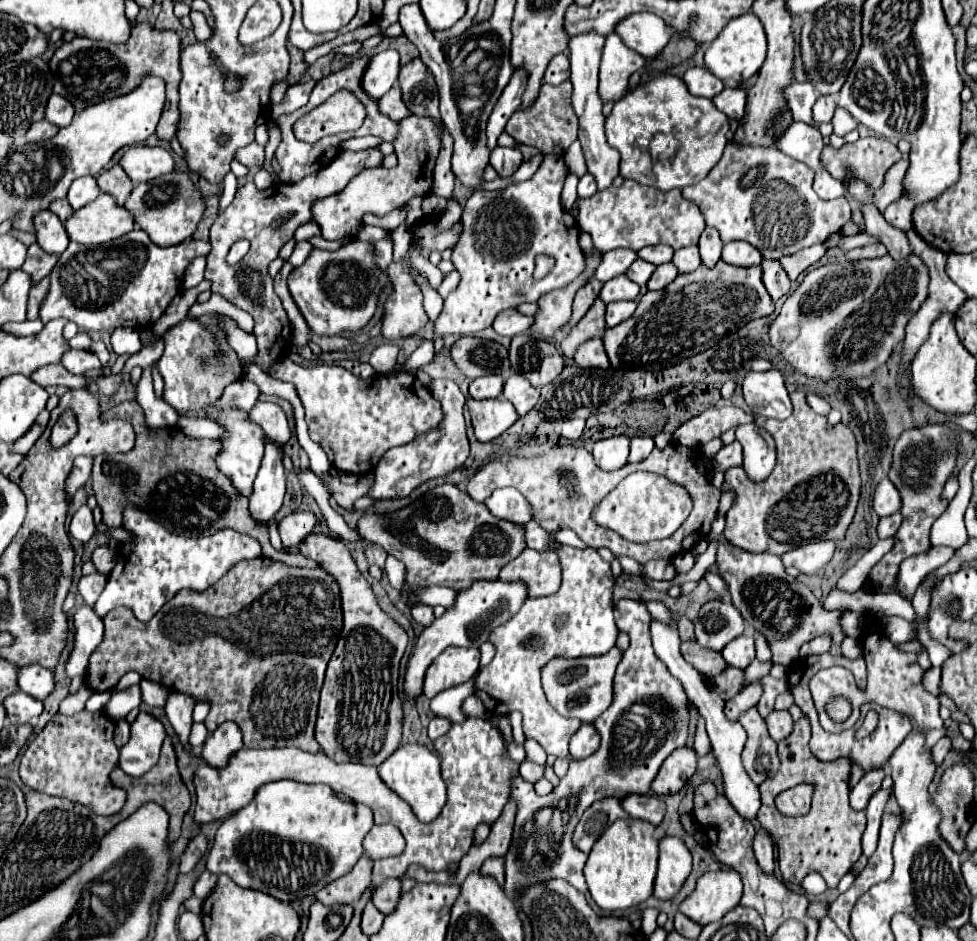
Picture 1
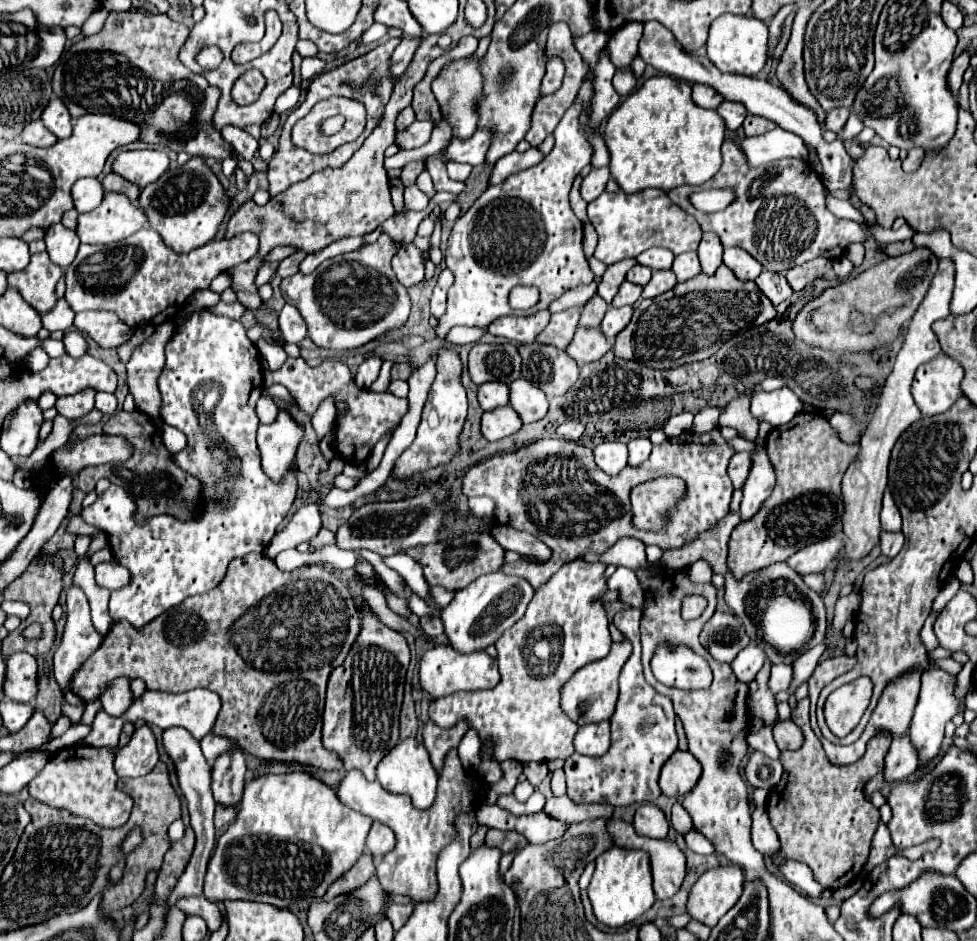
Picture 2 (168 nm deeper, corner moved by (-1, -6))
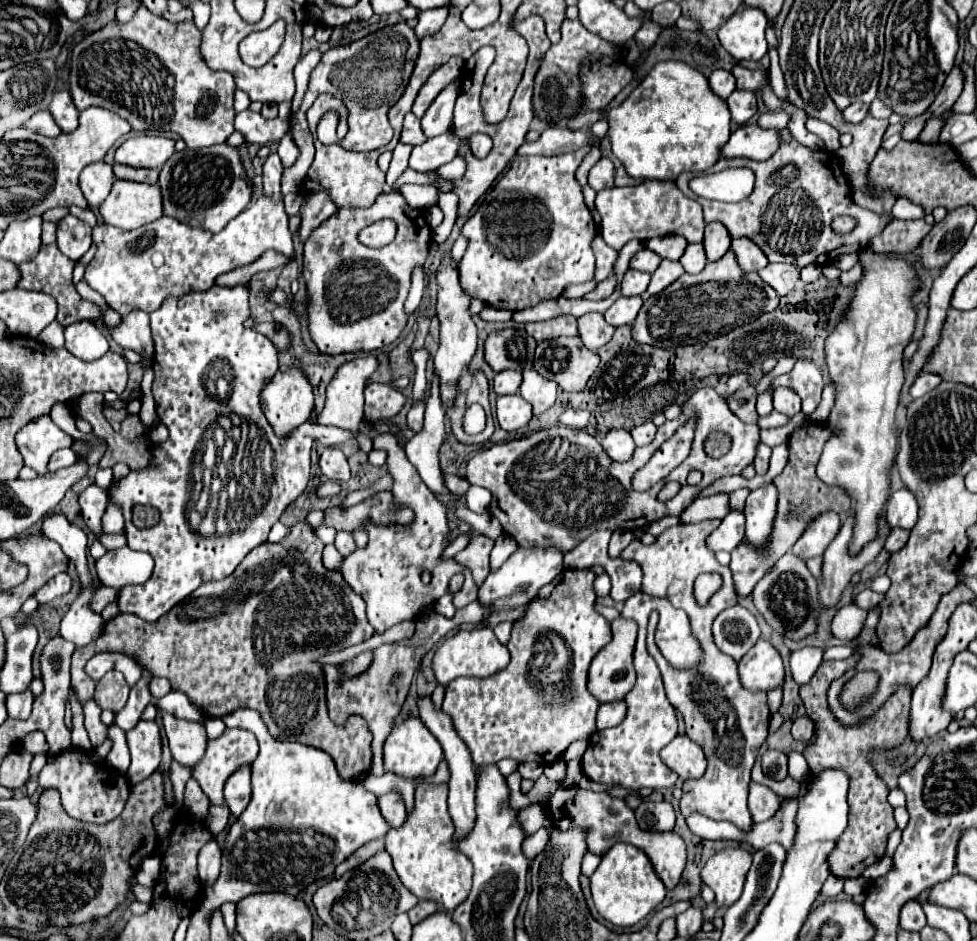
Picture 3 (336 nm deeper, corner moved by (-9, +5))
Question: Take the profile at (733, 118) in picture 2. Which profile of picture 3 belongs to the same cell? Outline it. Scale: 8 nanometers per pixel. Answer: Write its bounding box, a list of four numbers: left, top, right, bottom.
[726,89,756,125]

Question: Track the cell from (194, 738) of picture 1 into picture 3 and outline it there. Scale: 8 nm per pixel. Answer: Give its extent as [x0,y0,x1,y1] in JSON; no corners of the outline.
[204,717,226,739]

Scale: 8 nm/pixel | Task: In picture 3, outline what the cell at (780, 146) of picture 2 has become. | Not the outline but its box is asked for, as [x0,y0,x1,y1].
[722,123,782,161]

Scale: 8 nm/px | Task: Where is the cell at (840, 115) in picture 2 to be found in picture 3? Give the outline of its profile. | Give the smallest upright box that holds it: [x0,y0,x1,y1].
[842,103,868,123]

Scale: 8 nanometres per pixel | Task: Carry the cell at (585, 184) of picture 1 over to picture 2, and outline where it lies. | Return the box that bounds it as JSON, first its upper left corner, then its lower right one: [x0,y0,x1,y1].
[582,168,610,202]

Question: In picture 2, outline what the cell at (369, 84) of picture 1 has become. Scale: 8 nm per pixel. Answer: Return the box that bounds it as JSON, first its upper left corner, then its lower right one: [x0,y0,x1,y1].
[390,36,424,78]

